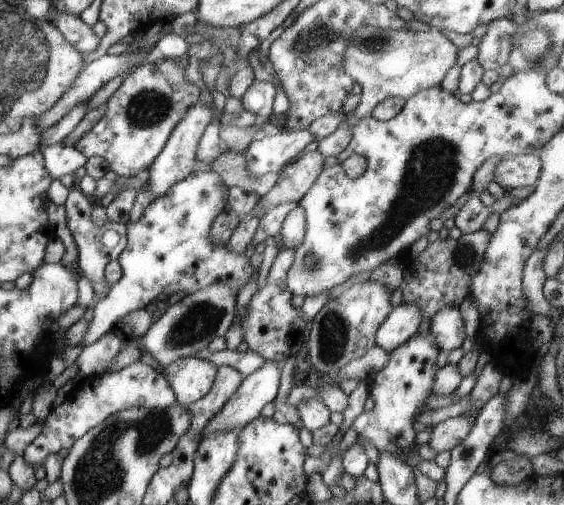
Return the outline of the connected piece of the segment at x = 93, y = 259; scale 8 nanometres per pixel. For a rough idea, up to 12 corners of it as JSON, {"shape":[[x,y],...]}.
{"shape":[[75,185],[63,204],[77,260],[96,300],[106,264],[127,243],[125,225],[90,221],[93,199]]}

